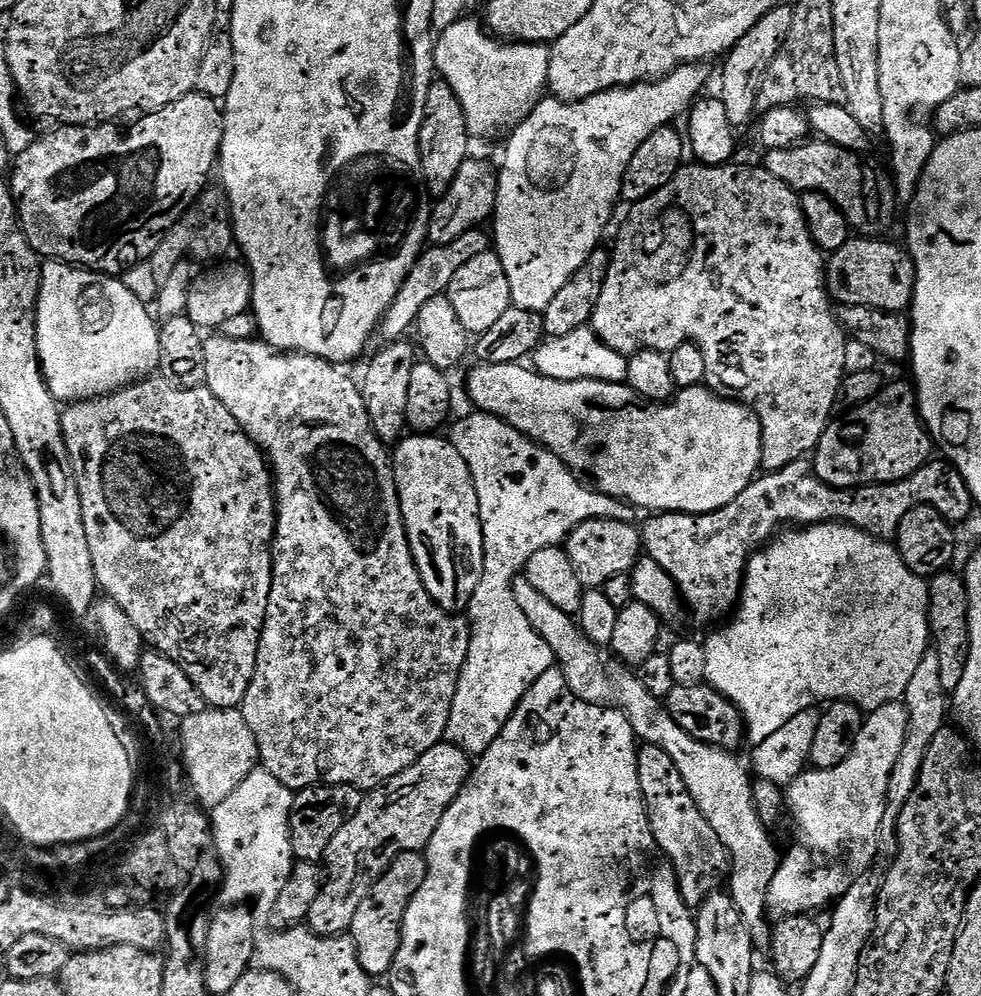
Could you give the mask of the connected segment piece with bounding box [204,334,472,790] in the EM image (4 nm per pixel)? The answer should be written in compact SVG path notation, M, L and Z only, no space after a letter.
M212 334L205 339L204 349L206 350L206 386L214 394L214 398L218 398L218 402L222 402L222 406L226 406L226 410L230 410L230 414L234 414L234 418L240 423L240 429L264 453L274 473L274 491L276 494L276 538L272 542L270 602L266 606L264 628L260 631L260 649L258 650L258 662L254 670L254 678L246 690L246 698L238 711L244 715L246 724L250 726L250 730L254 734L256 745L260 751L259 763L262 765L263 771L274 774L274 778L278 778L278 782L282 782L287 788L299 790L301 788L314 788L317 784L338 784L341 786L351 786L353 789L364 788L363 790L379 788L381 784L386 783L390 778L402 774L402 770L414 766L414 762L418 762L418 758L422 758L422 754L426 754L426 750L430 750L434 745L441 743L445 739L444 731L447 730L448 723L453 723L454 720L452 703L454 702L456 687L460 681L460 671L464 669L464 663L470 650L472 625L463 615L442 610L442 606L438 606L434 602L434 598L430 598L430 594L426 590L426 586L422 582L420 575L414 574L412 551L408 545L408 532L404 529L404 515L400 509L400 496L396 493L396 477L392 475L390 452L389 449L384 449L385 441L376 435L374 426L370 422L370 414L366 410L364 396L360 392L360 384L357 381L352 381L351 374L347 372L349 369L343 364L332 364L328 360L323 360L317 356L308 356L304 352L281 352L280 349L272 348L259 338L243 340L242 338L228 338L221 334Z

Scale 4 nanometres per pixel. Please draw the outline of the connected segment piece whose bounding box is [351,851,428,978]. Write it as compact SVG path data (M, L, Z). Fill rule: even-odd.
M423 851L403 852L402 854L398 854L392 859L390 867L386 869L385 872L381 874L380 879L376 881L378 890L371 890L368 897L359 904L358 914L354 914L351 926L351 928L358 928L358 934L362 934L362 930L366 932L366 928L372 928L372 926L366 924L366 920L370 920L370 918L378 918L378 920L382 920L382 922L388 920L388 926L384 926L384 930L388 928L388 942L366 942L366 940L370 940L370 938L364 936L364 942L357 942L357 944L355 944L360 965L367 970L369 977L380 978L380 968L382 968L384 964L389 964L391 968L394 966L396 960L390 960L390 954L386 954L386 952L390 952L390 950L394 948L394 944L400 944L402 942L402 934L404 933L404 928L398 928L397 942L396 932L394 932L396 926L394 926L394 924L396 924L398 918L404 918L406 910L402 910L402 906L406 906L406 900L412 900L414 894L420 891L420 887L427 873L428 862ZM374 902L376 902L376 906L380 906L380 904L384 906L384 914L382 914L382 916L380 916L378 912L376 912L376 916L366 914L366 910L368 910Z

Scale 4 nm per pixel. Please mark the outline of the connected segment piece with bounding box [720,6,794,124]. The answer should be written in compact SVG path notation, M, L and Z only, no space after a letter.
M781 6L770 10L737 44L723 57L724 73L720 76L720 100L724 103L724 112L734 124L748 124L757 115L756 103L762 90L762 82L766 78L766 70L774 62L778 50L786 42L792 29L794 12L791 7Z

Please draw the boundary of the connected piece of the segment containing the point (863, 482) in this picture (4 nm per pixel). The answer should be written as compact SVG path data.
M904 380L898 381L897 384L885 383L877 396L843 414L845 416L841 420L839 417L829 424L814 453L815 474L830 487L855 490L874 484L897 484L899 480L912 476L922 465L933 459L934 441L920 418L916 390L909 381L908 384Z

